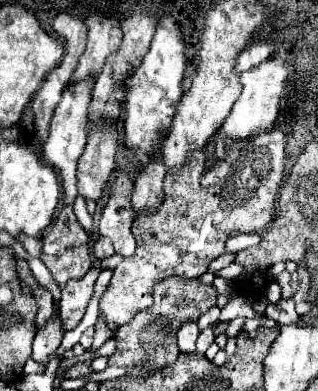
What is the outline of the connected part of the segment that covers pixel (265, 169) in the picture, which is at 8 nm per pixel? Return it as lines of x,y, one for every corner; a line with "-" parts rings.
266,129
258,133
258,137
249,140
229,140
226,157
217,160
214,153
214,137
202,149
196,149
178,171
168,171
164,177
164,201
154,209
142,209
132,225
132,233
136,237
136,253
132,257
124,257
122,263
114,269
110,285
106,287
100,299
100,315
112,331
118,331
122,325
134,319
136,313
148,309
152,305
152,287
158,281
168,277
202,277
208,271
208,265
226,251
228,237
238,233
262,233
276,215
276,199
284,179
284,163
286,163
286,135
278,129

